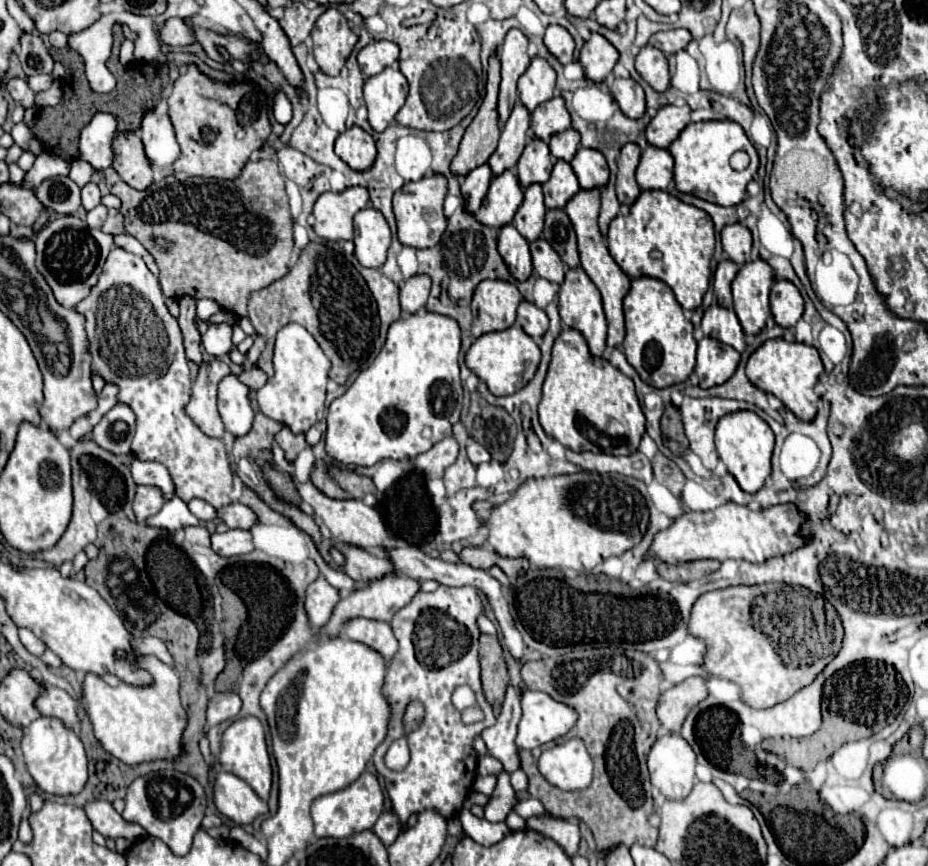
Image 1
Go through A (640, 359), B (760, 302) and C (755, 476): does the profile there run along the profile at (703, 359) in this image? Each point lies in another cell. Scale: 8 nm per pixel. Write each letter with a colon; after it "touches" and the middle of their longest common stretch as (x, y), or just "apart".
A: touches (695, 358)
B: apart
C: apart

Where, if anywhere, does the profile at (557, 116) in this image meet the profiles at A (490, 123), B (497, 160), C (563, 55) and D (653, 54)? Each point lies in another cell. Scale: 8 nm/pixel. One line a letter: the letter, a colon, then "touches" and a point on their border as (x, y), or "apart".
A: apart
B: touches (530, 120)
C: apart
D: apart

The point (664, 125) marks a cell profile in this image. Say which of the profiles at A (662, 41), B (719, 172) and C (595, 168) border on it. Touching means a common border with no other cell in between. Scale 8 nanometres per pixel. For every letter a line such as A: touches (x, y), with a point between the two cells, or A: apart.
A: apart
B: touches (678, 135)
C: apart

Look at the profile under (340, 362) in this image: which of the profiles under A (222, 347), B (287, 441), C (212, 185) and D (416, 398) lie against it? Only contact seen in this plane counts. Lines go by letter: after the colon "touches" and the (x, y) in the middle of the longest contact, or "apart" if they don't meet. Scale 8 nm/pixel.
A: apart
B: apart
C: touches (267, 286)
D: touches (366, 367)

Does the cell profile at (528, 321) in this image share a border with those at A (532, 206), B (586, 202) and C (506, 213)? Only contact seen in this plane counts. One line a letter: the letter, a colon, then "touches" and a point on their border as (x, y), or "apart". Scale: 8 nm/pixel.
A: apart
B: apart
C: apart

